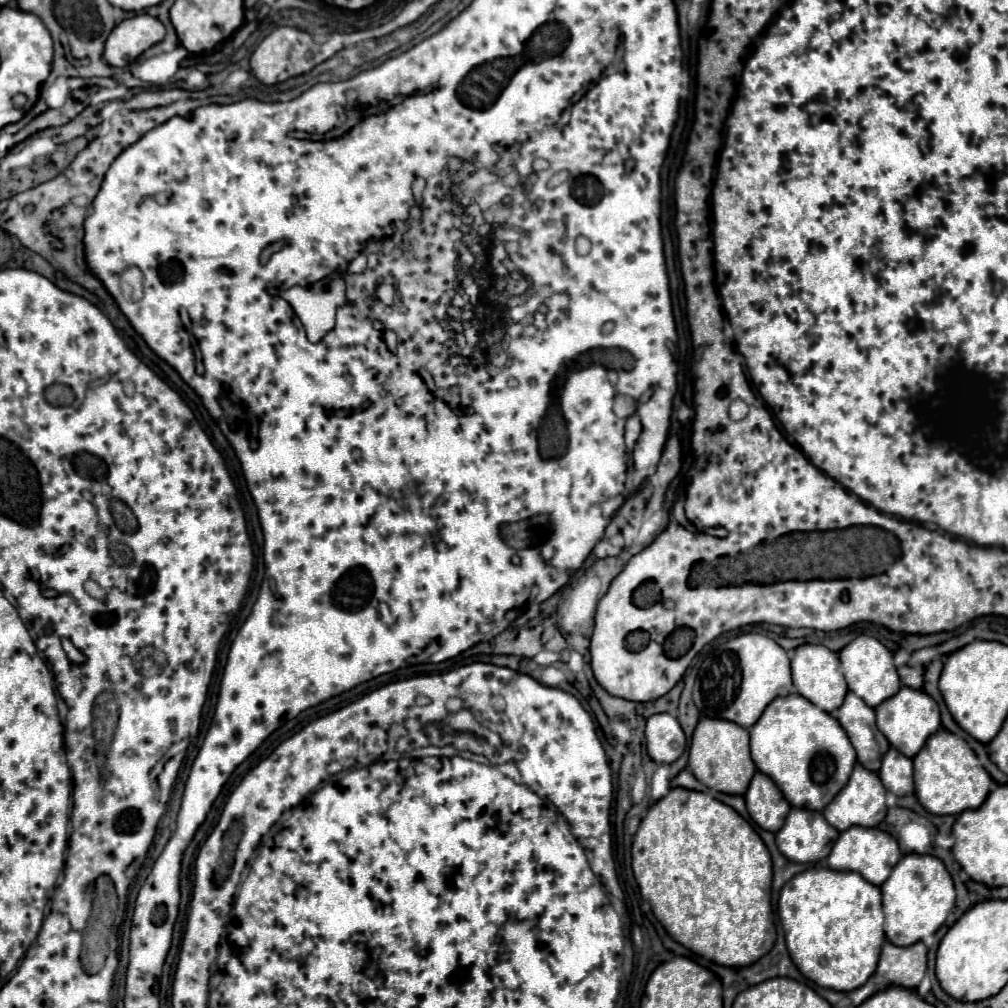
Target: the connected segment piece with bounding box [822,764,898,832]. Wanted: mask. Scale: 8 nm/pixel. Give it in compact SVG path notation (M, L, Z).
M856 764L848 784L838 792L838 796L824 808L824 818L838 830L846 830L846 826L878 826L884 816L886 816L886 806L894 807L897 805L898 798L891 792L886 791L882 786L880 778L876 772L870 772L866 768L862 768L860 764Z

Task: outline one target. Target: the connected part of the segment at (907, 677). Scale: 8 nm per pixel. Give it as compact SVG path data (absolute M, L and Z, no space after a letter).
M900 666L898 676L902 686L914 686L914 690L922 688L922 668L912 668L912 666Z

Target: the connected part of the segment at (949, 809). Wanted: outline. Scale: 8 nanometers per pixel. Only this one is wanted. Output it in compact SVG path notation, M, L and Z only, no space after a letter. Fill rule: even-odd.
M944 728L930 736L924 748L914 756L914 782L918 802L936 816L956 816L962 810L976 810L992 790L992 778L982 768L976 754L962 738Z

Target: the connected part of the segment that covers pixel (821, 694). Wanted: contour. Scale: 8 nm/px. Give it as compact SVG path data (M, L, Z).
M804 644L794 650L794 654L792 654L792 680L794 680L794 688L800 696L804 696L814 706L818 706L820 710L826 710L826 712L834 712L838 706L842 706L844 696L848 692L838 654L834 654L826 646L818 646L818 644Z

